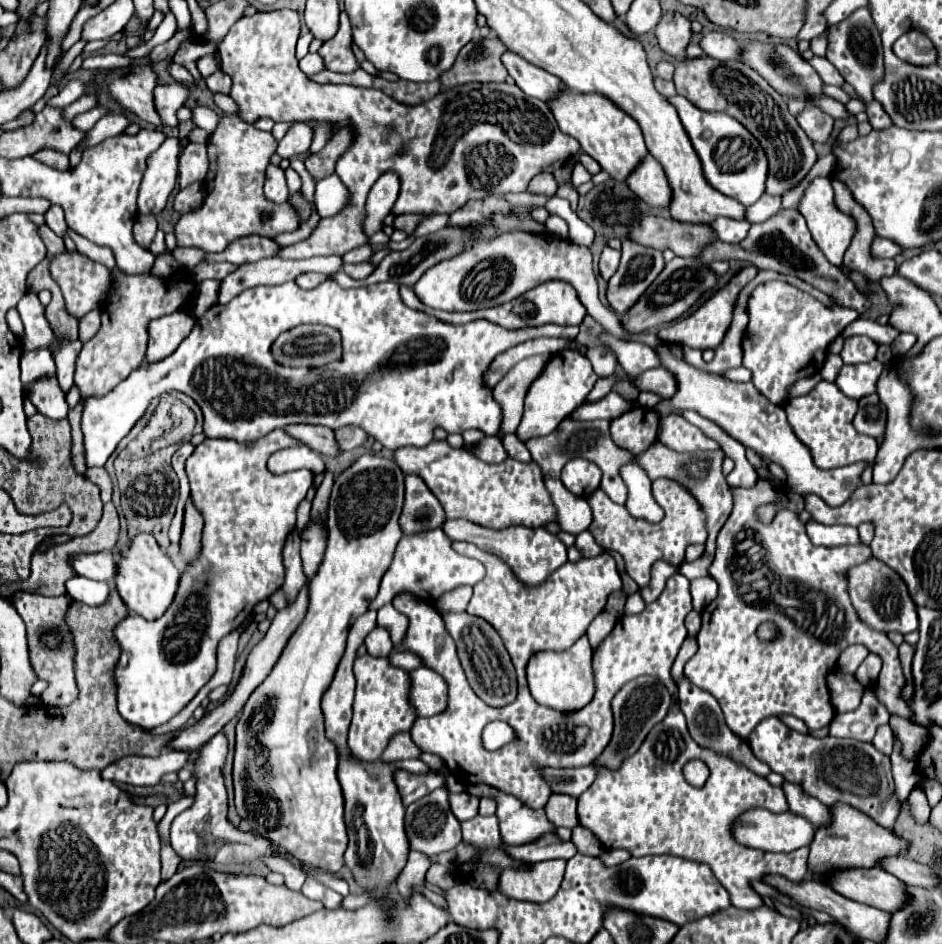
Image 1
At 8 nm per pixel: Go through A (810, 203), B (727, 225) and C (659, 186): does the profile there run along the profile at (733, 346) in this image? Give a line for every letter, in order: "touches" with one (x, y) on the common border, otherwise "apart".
A: apart
B: apart
C: apart

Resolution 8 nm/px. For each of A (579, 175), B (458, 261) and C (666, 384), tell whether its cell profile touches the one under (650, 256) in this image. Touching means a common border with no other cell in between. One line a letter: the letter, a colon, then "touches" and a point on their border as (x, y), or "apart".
A: apart
B: touches (614, 311)
C: apart

